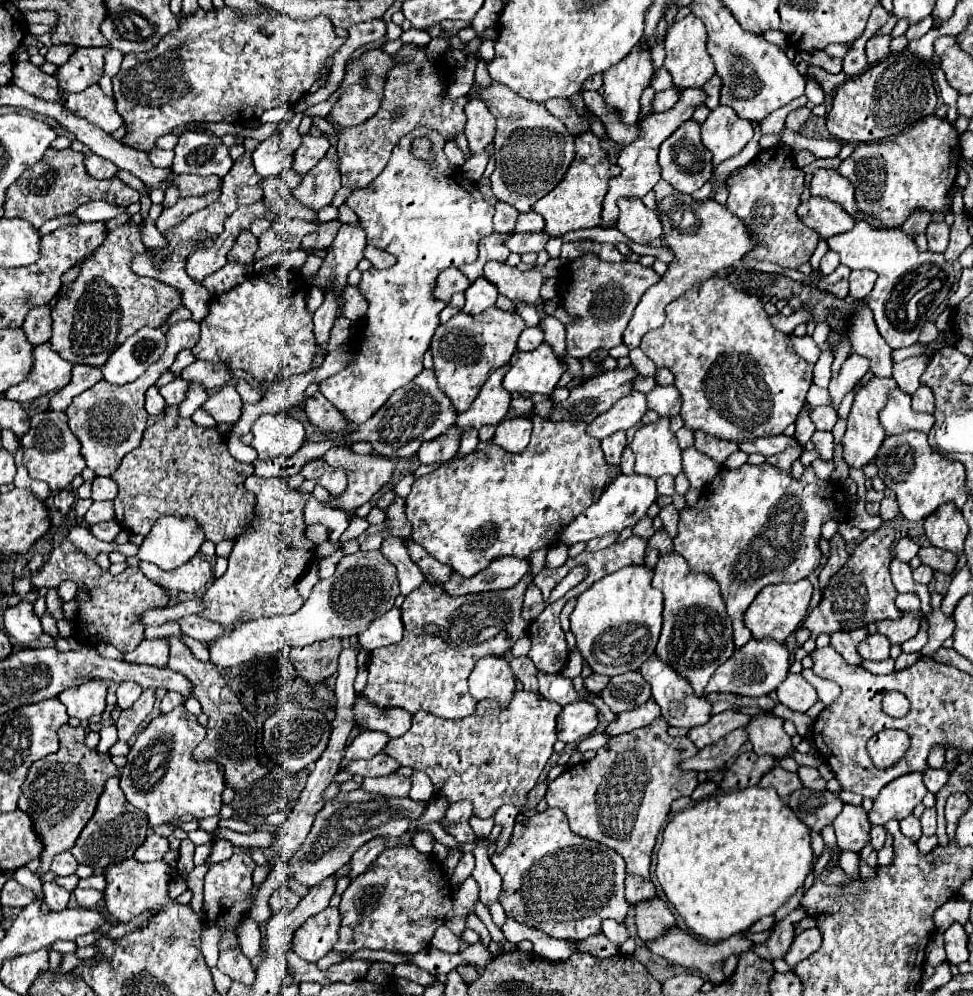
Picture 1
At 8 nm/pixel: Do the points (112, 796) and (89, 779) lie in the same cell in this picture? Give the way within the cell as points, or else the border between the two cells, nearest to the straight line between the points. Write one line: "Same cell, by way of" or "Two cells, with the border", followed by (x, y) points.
Two cells, with the border (70, 851), (77, 844), (82, 830), (94, 815), (106, 782), (112, 776), (119, 773)

